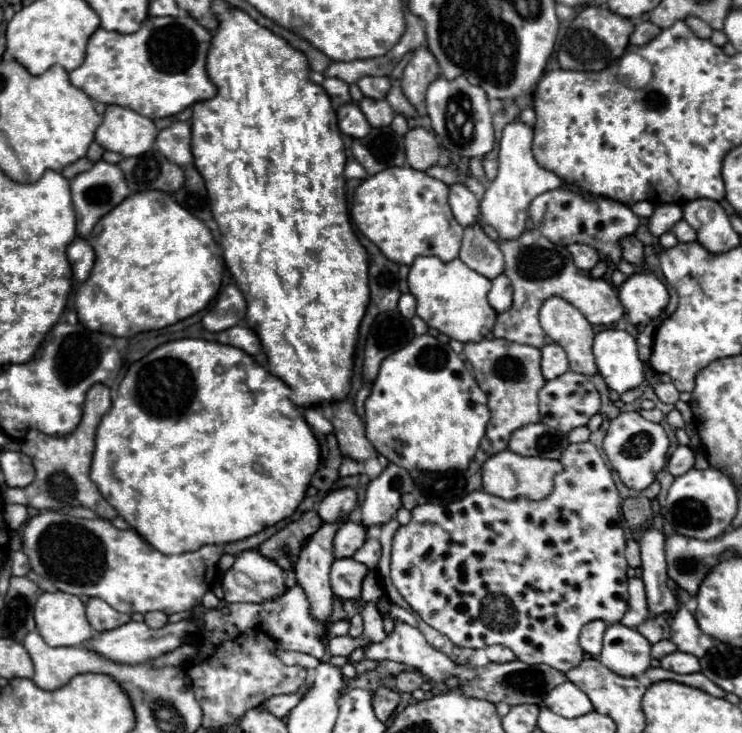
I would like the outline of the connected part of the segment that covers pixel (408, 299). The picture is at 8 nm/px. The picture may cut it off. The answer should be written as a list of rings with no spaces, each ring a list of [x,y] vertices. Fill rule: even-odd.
[[[405,293],[401,299],[399,299],[399,311],[405,319],[413,319],[415,317],[415,303],[417,299],[411,295],[411,293]]]

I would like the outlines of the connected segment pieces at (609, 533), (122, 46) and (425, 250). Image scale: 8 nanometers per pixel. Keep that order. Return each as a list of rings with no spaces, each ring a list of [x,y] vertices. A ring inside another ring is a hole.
[[[575,443],[565,449],[565,453],[559,457],[559,463],[563,465],[563,471],[555,475],[555,485],[553,491],[539,499],[539,501],[529,501],[529,499],[513,499],[505,501],[501,497],[489,495],[483,489],[473,491],[465,495],[459,501],[453,501],[449,505],[437,505],[437,503],[425,503],[417,505],[413,509],[413,517],[407,525],[399,527],[395,537],[393,537],[393,549],[391,549],[391,579],[397,591],[403,595],[403,599],[409,603],[409,607],[419,613],[419,617],[431,625],[433,629],[441,631],[447,635],[455,645],[459,647],[469,647],[469,649],[483,649],[485,645],[505,645],[509,647],[519,661],[525,661],[527,665],[539,665],[545,663],[557,671],[569,671],[571,667],[579,665],[583,659],[583,649],[579,647],[579,631],[583,625],[589,621],[605,621],[605,623],[619,623],[627,611],[627,559],[625,559],[625,531],[623,523],[619,519],[619,507],[621,499],[617,493],[617,487],[613,483],[611,471],[605,465],[599,449],[593,443]]]
[[[149,17],[139,31],[123,35],[109,33],[105,29],[97,29],[87,43],[87,57],[81,67],[69,73],[69,79],[75,87],[83,89],[91,99],[101,101],[105,105],[121,105],[133,109],[149,119],[173,117],[183,109],[191,107],[197,101],[205,101],[217,95],[217,87],[207,75],[205,63],[211,47],[213,35],[193,21],[193,17]]]
[[[409,165],[389,167],[361,181],[353,195],[351,219],[357,229],[371,239],[385,257],[395,263],[413,265],[419,255],[435,255],[453,261],[461,247],[461,225],[455,221],[449,203],[449,187]]]

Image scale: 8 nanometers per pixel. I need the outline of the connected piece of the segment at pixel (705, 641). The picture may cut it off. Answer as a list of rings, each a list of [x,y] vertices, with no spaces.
[[[681,607],[671,621],[671,641],[679,651],[695,657],[703,657],[713,647],[713,639],[699,629],[695,617],[685,607]]]

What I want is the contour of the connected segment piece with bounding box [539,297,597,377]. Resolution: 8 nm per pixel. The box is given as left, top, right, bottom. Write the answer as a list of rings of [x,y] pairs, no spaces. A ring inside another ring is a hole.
[[[551,297],[543,303],[541,307],[541,313],[539,313],[539,319],[541,319],[541,327],[543,331],[557,343],[565,349],[567,353],[567,359],[569,359],[569,365],[571,365],[571,371],[575,373],[581,373],[581,375],[595,375],[597,373],[597,365],[595,365],[595,359],[593,359],[593,353],[591,353],[591,345],[593,345],[593,327],[591,323],[581,315],[579,309],[575,309],[571,303],[567,303],[565,299],[561,297]]]

